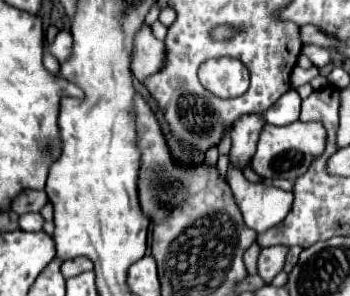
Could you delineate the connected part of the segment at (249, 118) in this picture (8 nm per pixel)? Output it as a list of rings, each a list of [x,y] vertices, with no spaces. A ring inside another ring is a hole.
[[[244,115],[236,127],[232,129],[232,149],[230,149],[230,165],[244,169],[252,155],[256,153],[256,143],[260,129],[264,127],[264,121],[260,121],[260,115]]]

